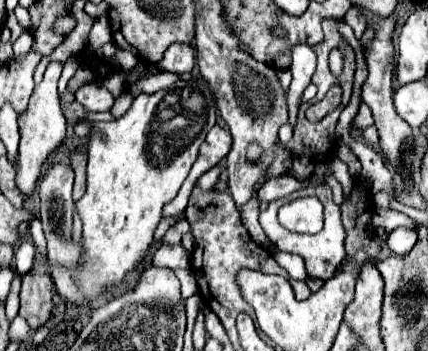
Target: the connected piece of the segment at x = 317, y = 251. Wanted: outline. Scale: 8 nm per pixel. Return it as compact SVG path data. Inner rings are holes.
M308 183L306 187L302 187L302 189L294 191L294 193L290 193L287 197L272 201L272 203L268 205L268 209L260 213L260 225L262 225L264 233L268 235L268 239L276 245L276 249L288 251L288 253L296 253L296 255L300 255L300 257L306 261L308 277L316 277L316 279L322 279L322 281L330 279L330 275L334 275L336 267L338 267L338 265L342 263L342 259L346 257L346 251L344 251L344 237L346 237L346 233L344 233L344 227L342 227L342 221L340 221L340 209L338 209L336 203L332 201L332 189L330 189L330 185L326 185L326 183L320 183L320 185ZM306 195L314 195L314 197L318 197L318 199L324 203L324 229L322 229L320 233L316 233L316 235L288 231L288 229L284 229L284 227L278 223L278 219L276 219L276 213L278 213L278 209L280 209L283 204L300 197L306 197Z

